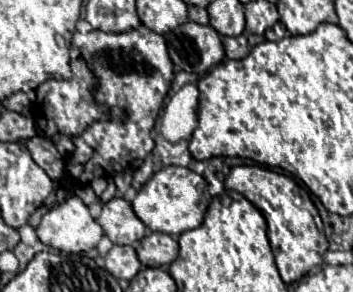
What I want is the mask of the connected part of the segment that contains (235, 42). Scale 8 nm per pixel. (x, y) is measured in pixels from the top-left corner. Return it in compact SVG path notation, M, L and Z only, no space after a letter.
M244 34L242 36L232 36L232 38L222 36L222 42L224 42L224 50L226 50L228 60L240 60L250 52Z

